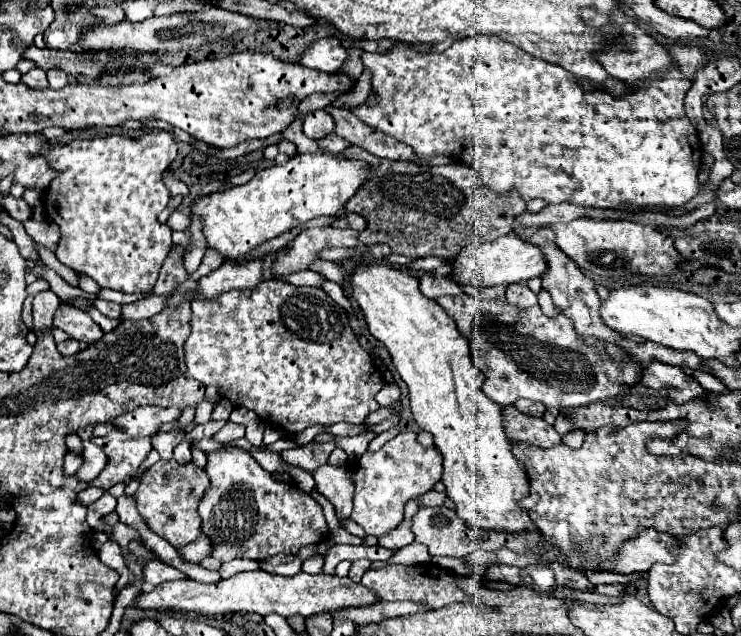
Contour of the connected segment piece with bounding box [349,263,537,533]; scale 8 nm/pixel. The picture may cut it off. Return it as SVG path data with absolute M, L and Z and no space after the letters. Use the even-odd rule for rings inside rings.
M381 263L359 265L351 275L351 295L365 319L369 333L381 341L391 353L393 365L401 379L407 383L411 413L423 431L429 431L435 439L435 447L443 453L443 485L447 497L455 503L455 511L467 521L471 529L493 529L505 533L529 533L537 531L529 513L519 505L519 499L529 495L529 481L523 467L511 453L509 439L501 427L501 407L493 403L481 391L479 371L471 363L469 343L457 331L453 319L435 301L427 299L419 291L419 281L403 269L395 269Z

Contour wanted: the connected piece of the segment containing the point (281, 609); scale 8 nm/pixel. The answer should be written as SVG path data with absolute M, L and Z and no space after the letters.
M261 569L253 573L239 573L231 579L223 579L213 585L197 583L193 579L183 581L167 581L157 585L153 591L143 593L139 597L141 609L181 609L181 611L195 611L199 615L221 615L221 613L259 613L269 615L277 613L283 617L289 615L315 615L323 611L335 611L335 609L347 609L347 607L369 607L379 603L381 599L367 587L361 587L353 583L349 577L337 577L337 575L309 575L309 573L297 573L295 577L281 577L271 575Z

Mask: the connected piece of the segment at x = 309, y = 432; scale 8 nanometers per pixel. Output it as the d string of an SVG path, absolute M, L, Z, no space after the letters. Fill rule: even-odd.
M313 425L313 427L309 427L309 429L305 429L303 433L297 433L297 437L293 439L297 445L305 445L305 443L309 443L317 433L323 433L325 431L325 427L323 425Z

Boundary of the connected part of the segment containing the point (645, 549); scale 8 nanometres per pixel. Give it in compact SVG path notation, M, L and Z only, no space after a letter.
M645 529L633 541L625 541L619 549L619 555L611 559L605 569L615 573L639 573L649 571L655 563L673 563L673 555L669 549L679 547L679 539L669 533L657 533Z

